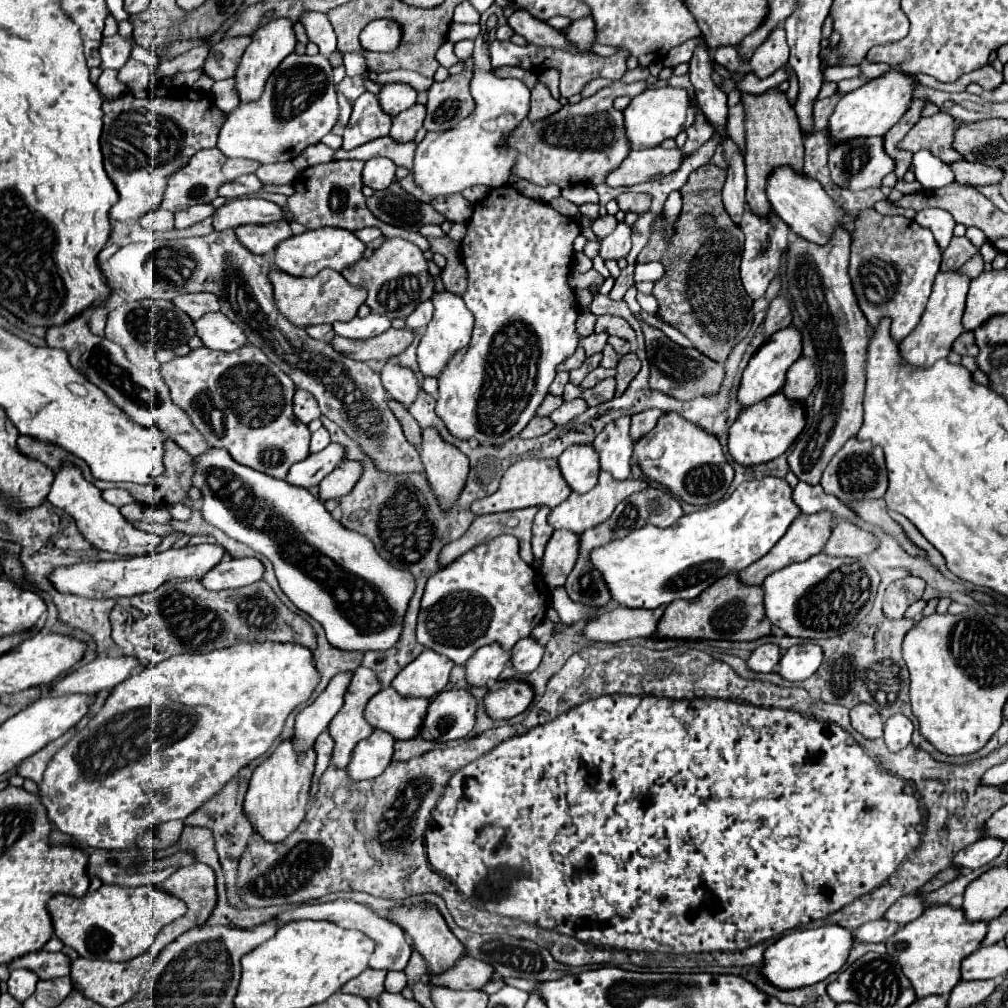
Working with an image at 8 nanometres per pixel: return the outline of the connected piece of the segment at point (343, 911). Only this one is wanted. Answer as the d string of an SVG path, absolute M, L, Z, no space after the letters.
M336 899L332 903L318 903L318 905L304 905L304 907L298 907L298 909L288 909L284 913L278 915L278 919L282 921L296 921L296 919L328 919L328 921L334 921L336 925L340 927L348 927L348 929L360 929L364 935L368 935L374 943L376 943L376 949L374 949L374 955L372 955L372 961L370 961L370 967L372 969L386 969L386 971L404 971L404 967L408 965L408 959L412 955L412 947L410 943L406 941L406 935L404 931L376 915L372 909L360 905L360 903L354 903L354 901L346 901L346 899Z

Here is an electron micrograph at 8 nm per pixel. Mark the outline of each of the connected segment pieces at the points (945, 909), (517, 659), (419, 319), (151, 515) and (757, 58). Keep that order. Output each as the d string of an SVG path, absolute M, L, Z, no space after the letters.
M950 905L928 907L916 921L904 925L888 941L888 953L902 965L904 975L910 979L916 997L926 995L950 995L950 991L962 979L960 963L970 953L974 953L982 939L986 937L986 923L966 921L962 909L952 909Z
M526 637L526 639L520 639L512 647L510 663L516 669L516 673L520 673L520 675L532 673L542 661L542 653L544 653L544 647L538 641L534 641L532 637Z
M426 301L426 303L418 305L418 307L406 317L406 327L412 329L412 331L424 329L424 327L430 323L430 319L432 319L432 311L434 311L432 301Z
M140 505L140 507L144 509L145 522L168 524L168 521L172 519L166 507L154 507L154 509L150 509L150 507L144 507L144 505Z
M776 27L768 39L754 51L750 59L750 71L758 77L768 77L776 69L784 67L789 58L789 46L786 35L782 33L782 27Z

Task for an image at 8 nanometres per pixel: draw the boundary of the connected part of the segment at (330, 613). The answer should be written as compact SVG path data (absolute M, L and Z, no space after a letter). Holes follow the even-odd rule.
M210 447L206 453L194 457L194 487L202 491L204 521L268 557L274 565L280 589L300 611L308 613L324 627L326 637L334 647L344 651L384 651L398 641L408 601L416 589L414 577L408 571L396 569L386 559L382 559L368 537L354 533L334 521L318 497L314 497L308 489L238 465L234 459L230 459L226 449L216 447ZM262 511L270 511L270 515L262 519Z

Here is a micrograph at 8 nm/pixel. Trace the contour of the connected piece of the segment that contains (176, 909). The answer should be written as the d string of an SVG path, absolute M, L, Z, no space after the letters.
M102 885L96 891L88 891L84 897L66 897L64 893L54 895L48 901L48 911L52 915L54 935L68 947L76 949L80 957L86 959L108 959L108 961L128 961L132 957L142 955L154 943L156 933L182 917L186 913L186 903L158 887L142 885L142 887L122 887L122 885Z

